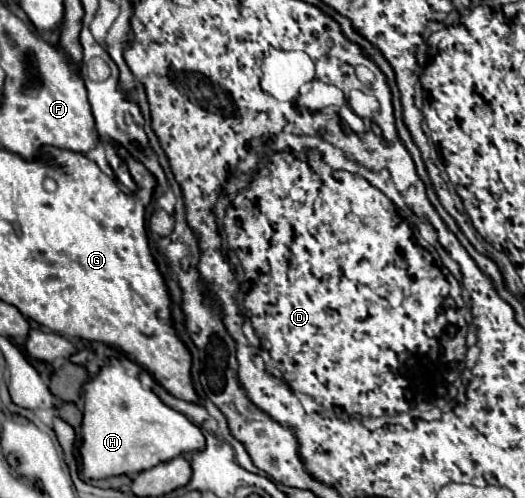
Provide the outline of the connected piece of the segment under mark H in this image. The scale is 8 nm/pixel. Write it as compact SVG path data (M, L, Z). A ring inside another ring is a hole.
M109 363L83 383L83 423L79 463L87 479L111 475L135 475L153 465L205 449L201 429L183 413L167 407L151 389L143 389L137 377L125 373L119 363Z

